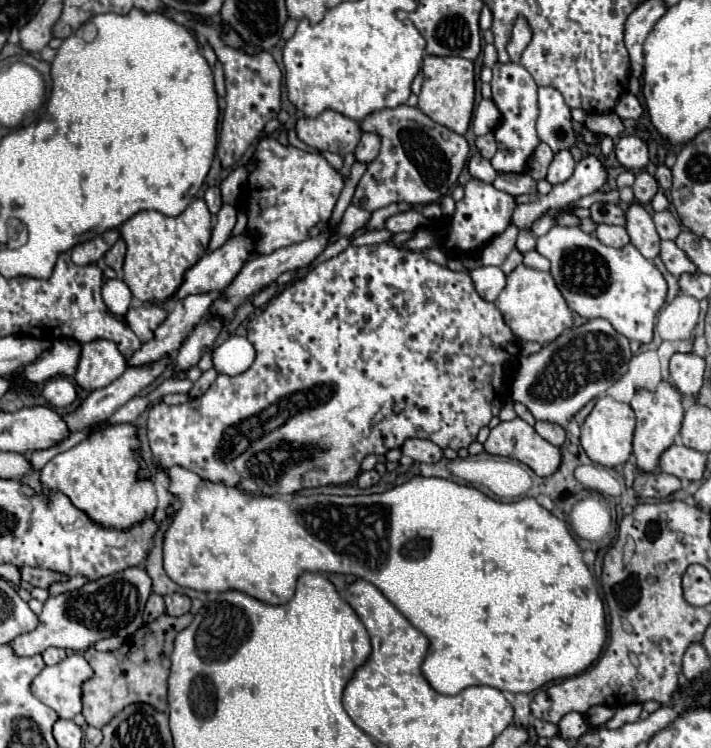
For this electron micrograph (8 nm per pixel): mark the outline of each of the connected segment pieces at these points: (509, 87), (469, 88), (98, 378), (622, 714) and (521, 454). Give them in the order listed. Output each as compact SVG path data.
M518 18L512 26L510 32L510 42L508 42L508 54L510 54L510 64L494 64L492 66L492 100L502 112L502 122L494 130L494 136L498 140L498 152L492 158L492 166L498 172L524 172L528 166L528 158L532 156L534 148L540 144L538 134L536 134L536 120L538 120L538 100L536 100L536 90L538 84L530 76L526 68L520 66L520 56L526 50L526 46L532 40L530 26L526 24L526 18Z
M424 56L424 84L418 94L418 108L436 124L456 134L466 134L474 110L474 64L458 56Z
M92 340L82 346L76 382L84 390L98 390L112 384L126 370L126 358L110 340Z
M628 704L628 706L620 706L616 710L616 716L606 724L610 728L618 728L622 724L628 724L628 722L634 722L640 718L640 712L642 712L642 706L640 704Z
M522 418L500 422L492 428L484 448L488 454L508 456L528 464L538 476L550 476L558 470L558 464L562 464L560 448L538 436L536 430Z

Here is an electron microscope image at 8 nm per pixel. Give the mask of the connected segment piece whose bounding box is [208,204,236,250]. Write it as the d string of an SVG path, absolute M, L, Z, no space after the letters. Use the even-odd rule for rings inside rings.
M224 204L214 220L214 230L212 230L212 238L208 244L208 250L216 250L220 248L232 234L232 228L236 224L236 208L230 204Z

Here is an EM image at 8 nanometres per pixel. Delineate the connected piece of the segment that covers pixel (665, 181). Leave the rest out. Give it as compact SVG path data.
M660 164L656 168L656 180L658 180L658 184L662 188L670 188L670 184L672 184L672 172L670 172L670 168L664 166L664 164Z

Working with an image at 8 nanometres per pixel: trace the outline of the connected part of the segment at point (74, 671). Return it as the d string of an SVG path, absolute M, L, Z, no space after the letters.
M70 654L56 666L46 666L32 682L32 692L60 718L72 720L82 712L82 684L94 670L82 654Z

